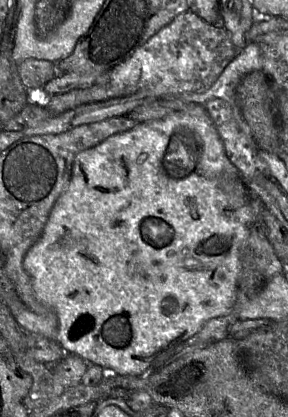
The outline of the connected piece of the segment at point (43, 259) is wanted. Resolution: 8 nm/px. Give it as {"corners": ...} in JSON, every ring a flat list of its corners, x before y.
{"corners":[[189,103,181,111,171,113,162,119,138,123,131,130,112,135,98,145,78,153,73,161,67,186,56,200,40,238,25,254,23,259,23,268,30,277,36,299,41,304,53,310,56,314,58,320,57,342,65,350,65,352,67,352,67,354,77,354,88,364,99,365,109,374,139,376,143,374,149,367,151,367,154,361,160,355,165,352,170,352,178,344,195,335,208,320,225,316,233,311,237,298,238,278,242,269,242,248,250,235,252,226,256,223,259,224,262,207,263,205,260,199,252,195,246,186,239,170,229,160,225,151,223,140,221,139,211,117,207,113,204,106,201,104]]}

